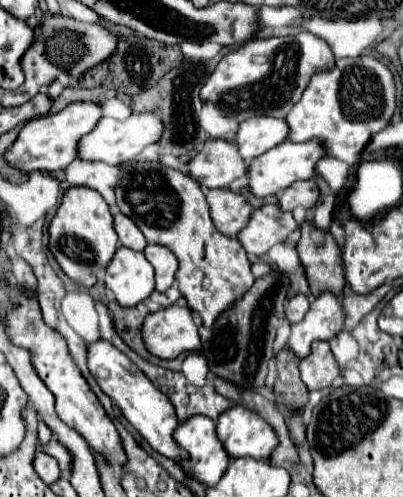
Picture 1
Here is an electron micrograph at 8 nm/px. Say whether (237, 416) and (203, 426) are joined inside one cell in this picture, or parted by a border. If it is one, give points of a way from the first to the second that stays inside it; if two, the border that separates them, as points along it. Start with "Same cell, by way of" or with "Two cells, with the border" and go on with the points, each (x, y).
Two cells, with the border (215, 420), (217, 438), (220, 440), (220, 443), (222, 443), (222, 445), (224, 446), (226, 453), (228, 453), (228, 455), (231, 458)

